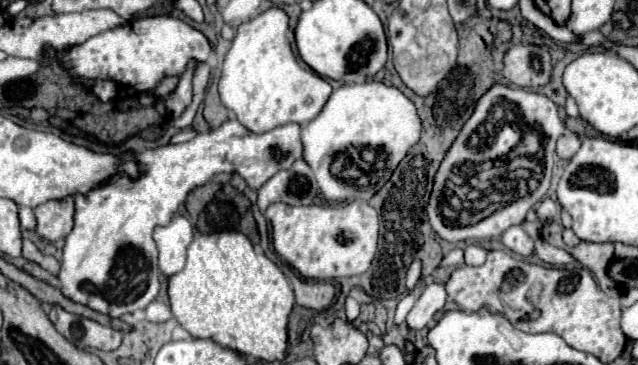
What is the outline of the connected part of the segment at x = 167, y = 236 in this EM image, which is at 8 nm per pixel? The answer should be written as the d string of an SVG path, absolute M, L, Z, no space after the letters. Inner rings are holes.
M174 217L170 225L158 227L154 231L154 241L160 251L158 267L166 277L172 277L184 269L186 249L192 243L192 239L194 231L186 217Z

